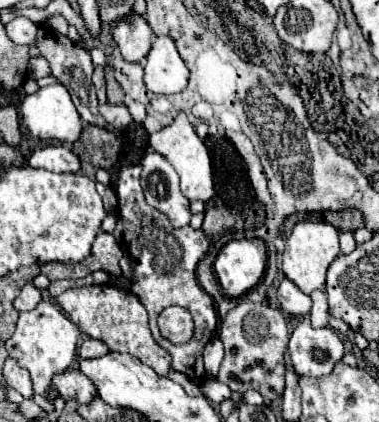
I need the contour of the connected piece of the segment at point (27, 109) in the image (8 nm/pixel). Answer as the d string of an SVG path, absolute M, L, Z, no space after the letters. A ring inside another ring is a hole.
M61 83L41 87L37 93L27 95L25 101L21 103L21 113L23 113L23 123L27 125L31 135L37 137L37 139L43 139L43 141L57 139L61 143L75 143L81 135L81 129L83 129L81 117L75 109L67 89Z

